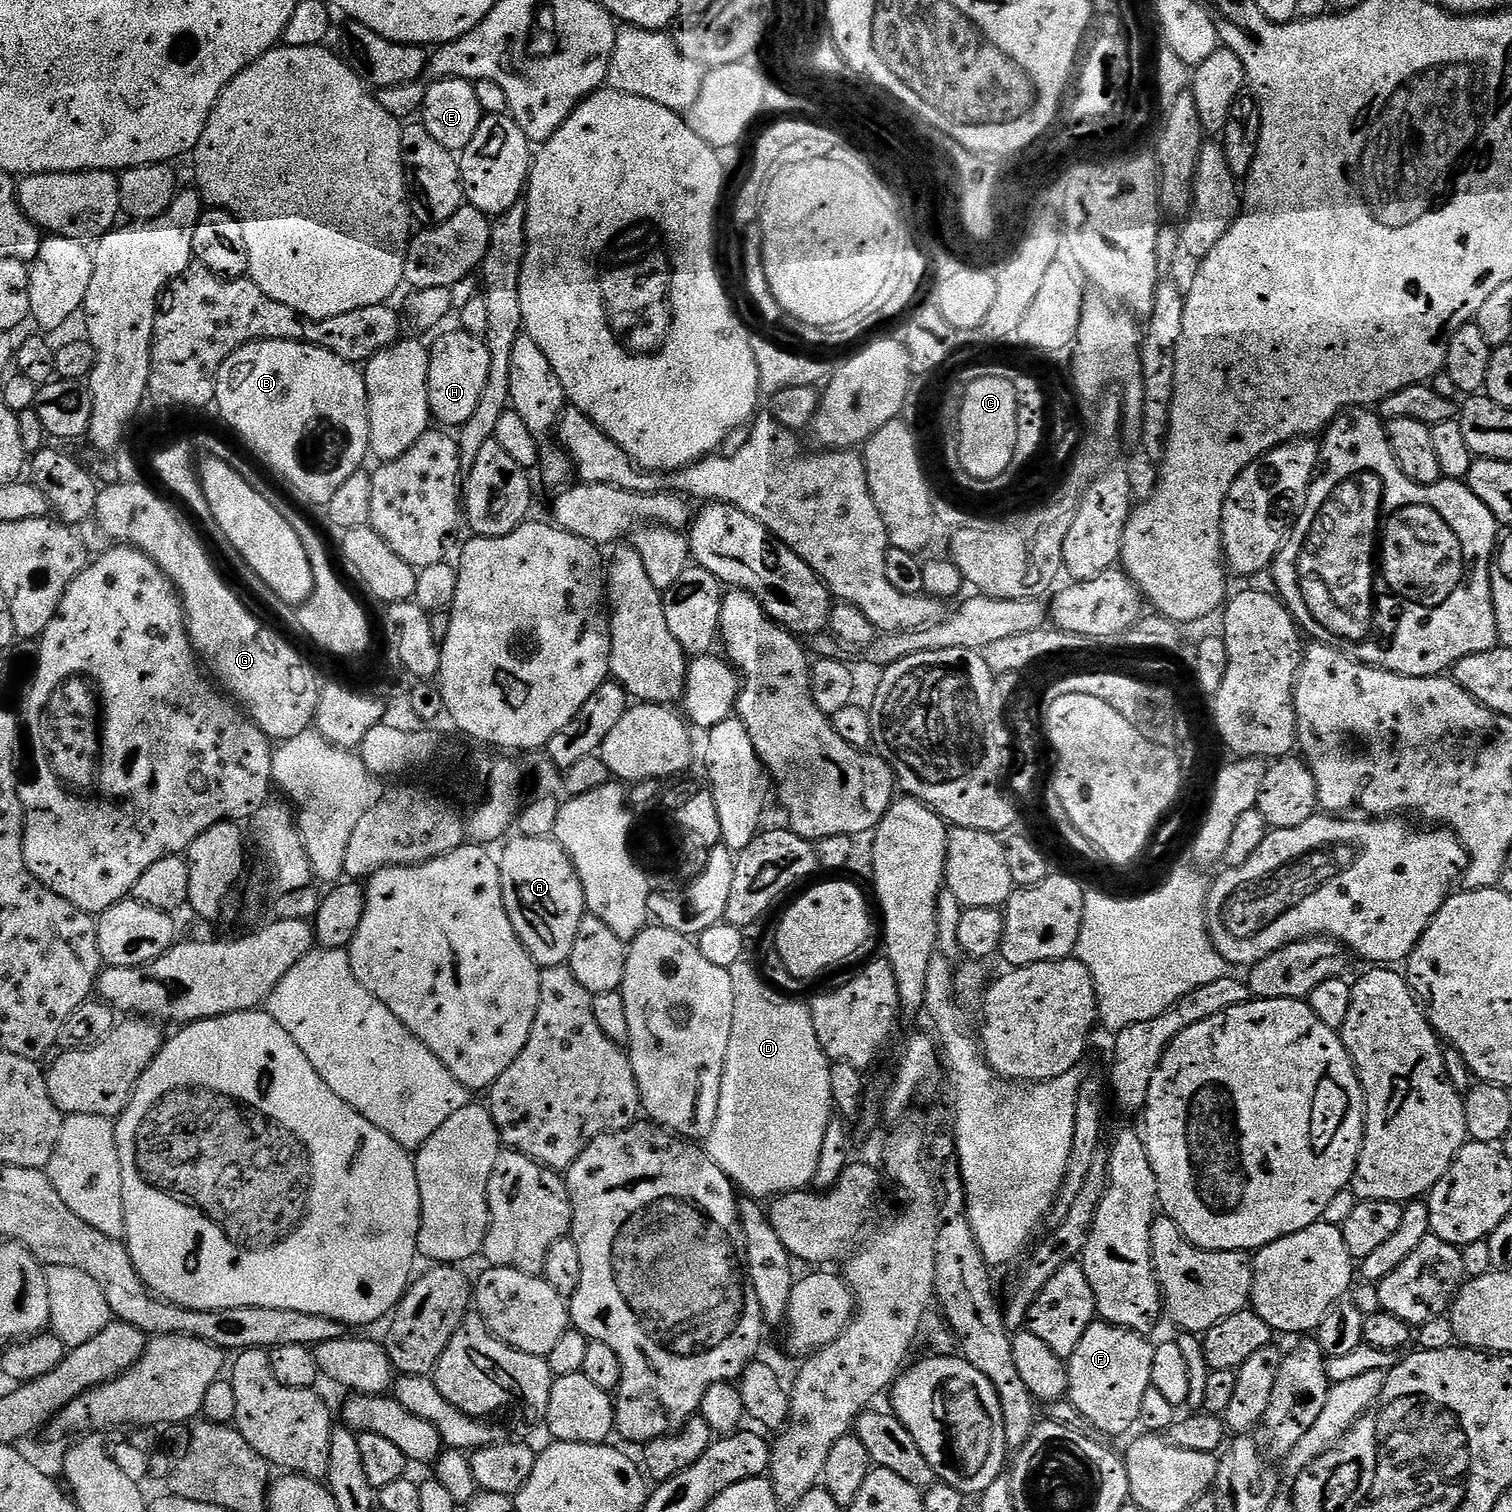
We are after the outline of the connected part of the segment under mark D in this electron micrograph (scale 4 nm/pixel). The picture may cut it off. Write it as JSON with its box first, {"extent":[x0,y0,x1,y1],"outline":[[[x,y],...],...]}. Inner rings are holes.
{"extent":[706,959,834,1198],"outline":[[[742,959],[734,962],[734,966],[728,969],[730,978],[734,982],[734,994],[736,995],[734,998],[734,1026],[730,1030],[730,1046],[726,1050],[726,1066],[722,1074],[722,1090],[718,1098],[718,1118],[714,1122],[714,1130],[710,1130],[708,1135],[706,1151],[708,1157],[731,1178],[733,1184],[743,1195],[757,1198],[765,1198],[764,1196],[775,1198],[777,1196],[785,1196],[788,1192],[799,1192],[807,1189],[814,1178],[814,1170],[818,1170],[818,1154],[822,1154],[824,1135],[828,1125],[834,1119],[832,1095],[830,1094],[830,1070],[832,1069],[832,1064],[818,1042],[818,1034],[814,1034],[811,1007],[807,1003],[799,1004],[796,998],[777,990],[763,975],[760,977],[748,963],[747,959]]]}

